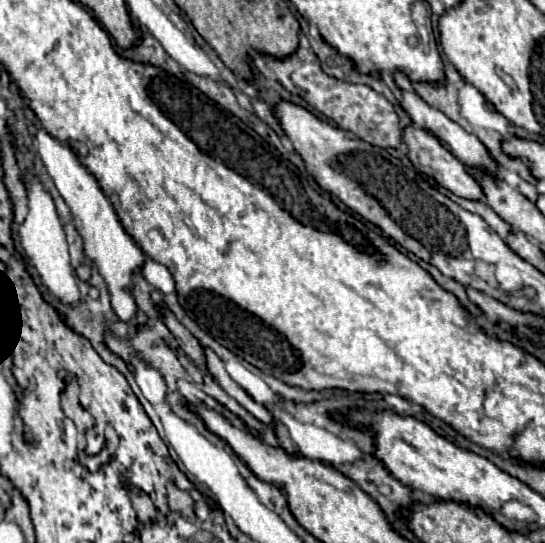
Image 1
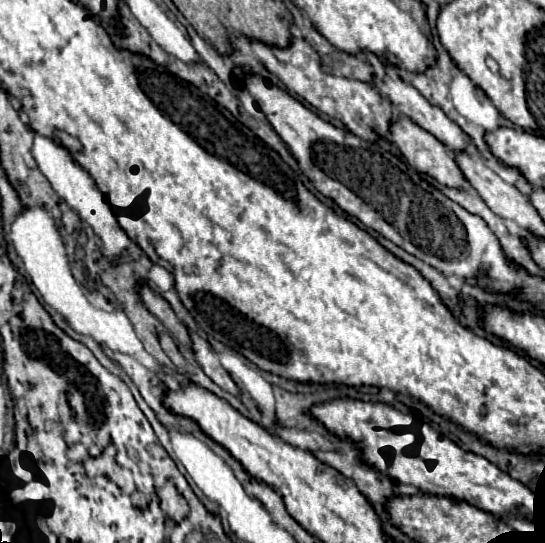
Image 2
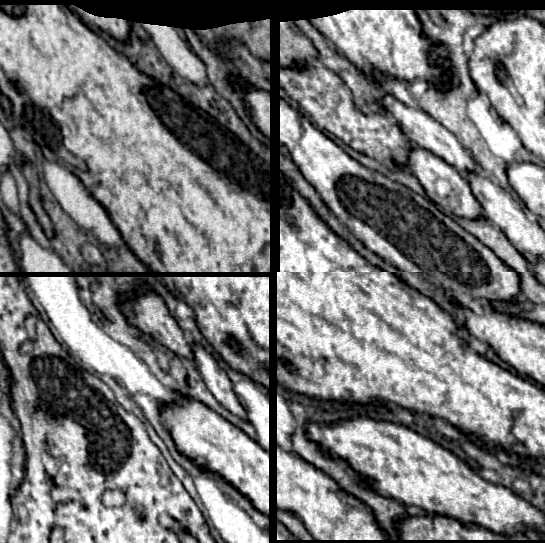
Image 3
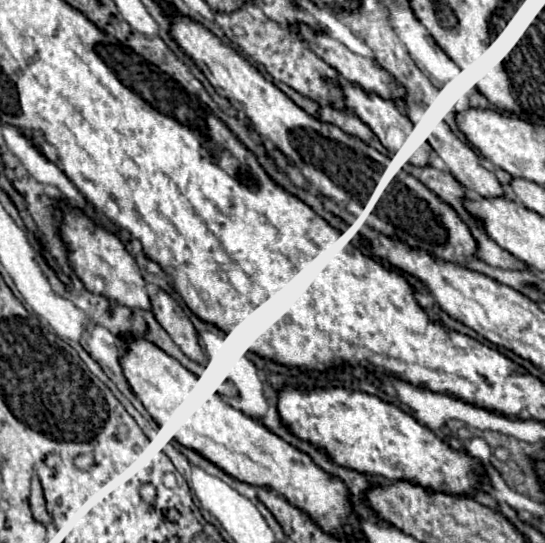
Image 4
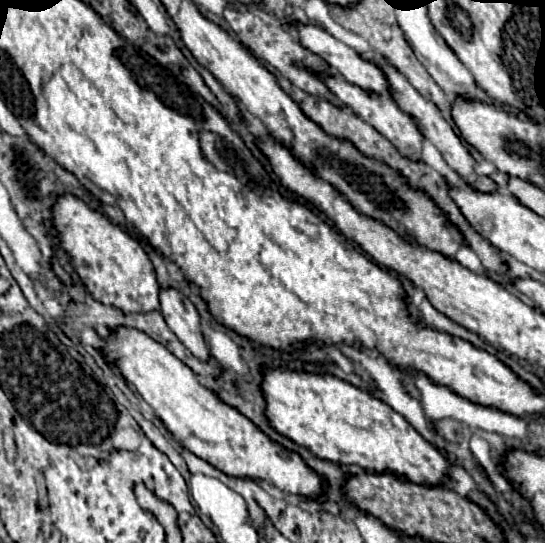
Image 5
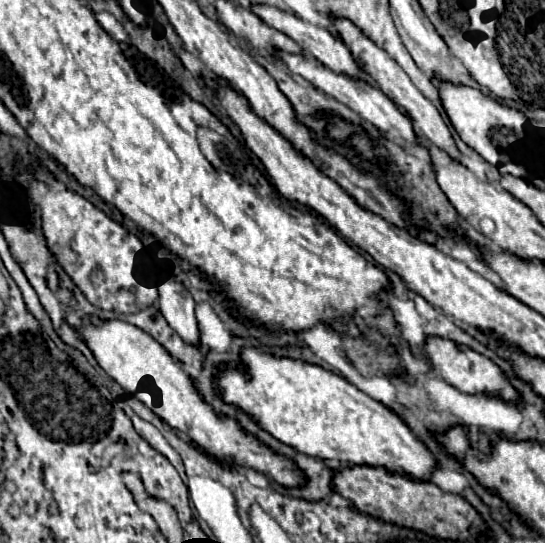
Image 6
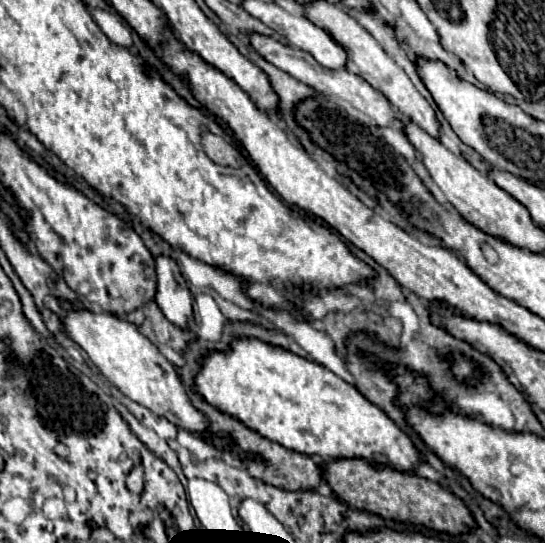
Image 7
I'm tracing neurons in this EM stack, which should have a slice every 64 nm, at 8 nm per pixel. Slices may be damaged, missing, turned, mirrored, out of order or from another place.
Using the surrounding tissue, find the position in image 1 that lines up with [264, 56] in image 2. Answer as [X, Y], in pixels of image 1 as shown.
[264, 56]

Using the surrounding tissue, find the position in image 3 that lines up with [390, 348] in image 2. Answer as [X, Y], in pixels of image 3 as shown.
[416, 376]

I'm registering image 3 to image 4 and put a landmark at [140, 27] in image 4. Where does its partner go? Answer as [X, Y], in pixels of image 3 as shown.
[180, 66]

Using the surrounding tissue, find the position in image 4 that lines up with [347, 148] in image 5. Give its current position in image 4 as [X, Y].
[332, 139]

